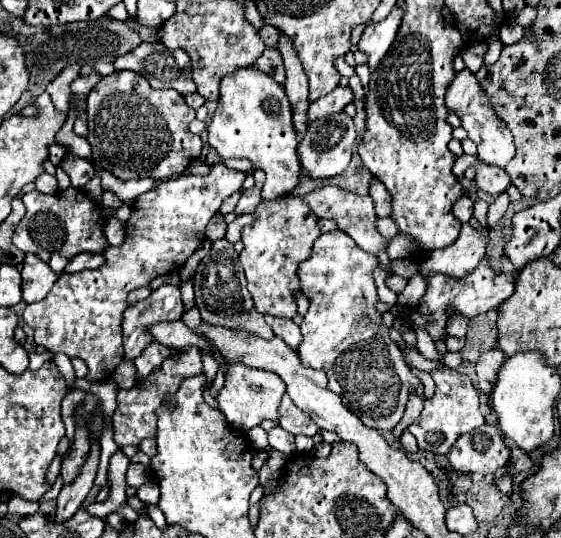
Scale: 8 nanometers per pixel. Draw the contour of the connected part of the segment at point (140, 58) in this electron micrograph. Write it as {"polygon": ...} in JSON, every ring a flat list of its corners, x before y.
{"polygon":[[142,42,136,50,112,62,116,70,134,70,142,74,152,88,174,88,182,96,196,92,190,76,190,60,184,50,166,50,160,42]]}

